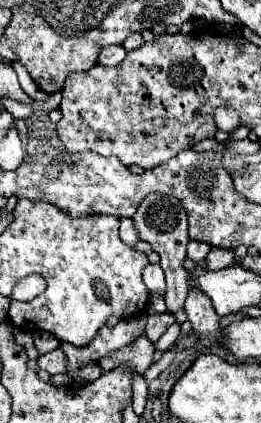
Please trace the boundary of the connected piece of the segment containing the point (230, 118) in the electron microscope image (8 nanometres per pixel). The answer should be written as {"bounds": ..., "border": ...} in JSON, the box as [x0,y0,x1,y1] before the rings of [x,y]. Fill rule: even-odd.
{"bounds":[213,107,241,133],"border":[[[217,107],[213,111],[213,119],[215,119],[215,125],[219,131],[225,131],[225,133],[233,133],[241,121],[239,121],[239,113],[231,107]]]}

